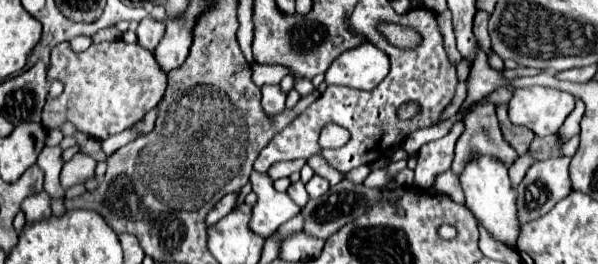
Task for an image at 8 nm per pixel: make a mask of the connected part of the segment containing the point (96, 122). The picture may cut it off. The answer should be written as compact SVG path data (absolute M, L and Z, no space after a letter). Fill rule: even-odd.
M122 40L92 44L80 54L72 52L68 44L58 44L52 48L48 80L60 80L64 92L60 98L48 98L42 124L54 130L64 122L72 122L76 130L96 140L114 136L142 120L158 104L167 87L166 72L154 62L154 56L142 46Z

